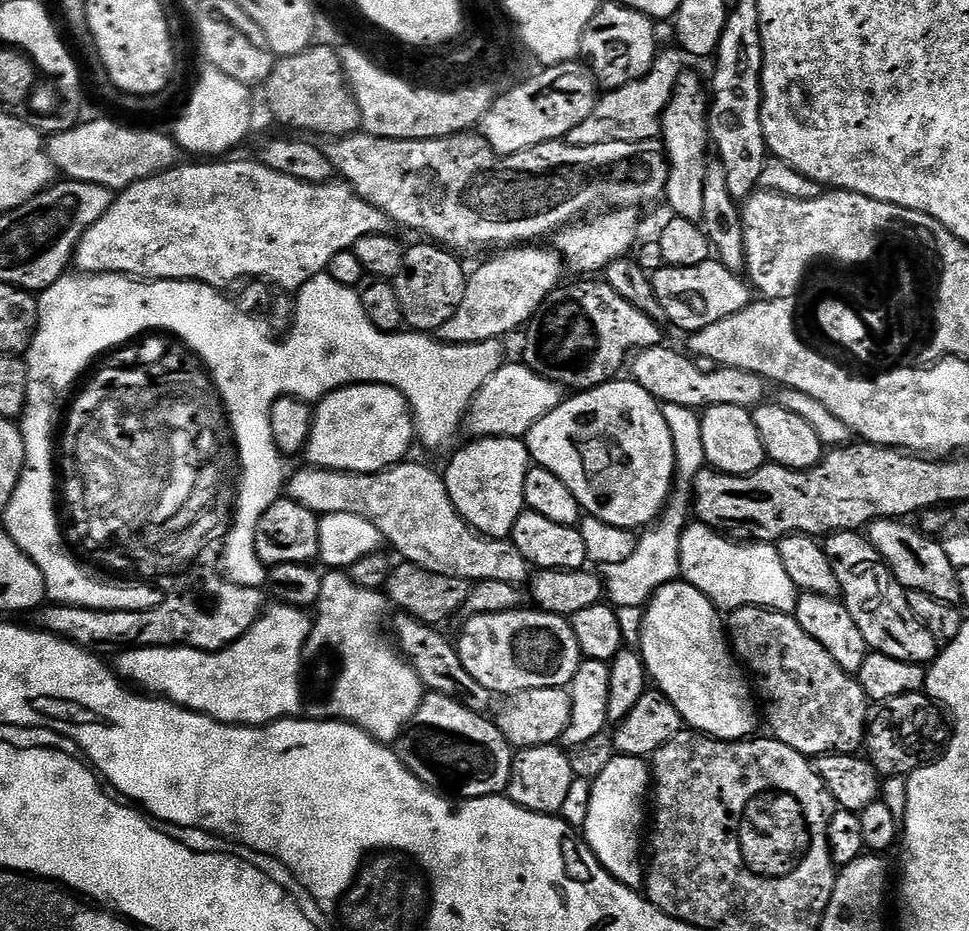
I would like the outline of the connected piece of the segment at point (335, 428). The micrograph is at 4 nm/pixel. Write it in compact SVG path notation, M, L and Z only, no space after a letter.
M350 384L331 392L315 405L306 457L311 467L328 468L332 472L383 472L401 463L412 444L412 408L402 393L385 384Z

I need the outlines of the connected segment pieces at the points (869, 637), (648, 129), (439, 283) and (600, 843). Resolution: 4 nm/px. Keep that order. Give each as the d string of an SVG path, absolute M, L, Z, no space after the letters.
M834 532L823 541L823 545L825 554L830 558L830 566L834 566L834 578L838 578L842 602L850 610L850 618L858 622L858 630L862 630L862 638L866 638L869 649L890 654L890 658L898 658L902 662L931 665L938 655L938 641L914 614L909 593L896 581L887 562L880 557L880 552L867 535L860 532Z
M672 46L669 52L661 51L650 71L621 88L605 91L597 99L596 109L579 126L574 126L566 138L567 143L578 146L598 146L602 142L642 142L655 140L661 135L660 120L666 106L678 86L678 78L686 71L686 56L679 47Z
M435 242L420 243L424 244L416 244L405 251L402 270L398 270L394 283L405 325L421 334L432 334L454 318L454 310L462 303L462 294L466 294L469 273L460 265L456 257L459 255Z
M617 754L598 774L598 778L591 781L592 794L590 800L590 814L586 814L586 822L582 829L584 840L588 843L588 849L598 858L598 862L604 869L627 888L640 890L646 884L646 868L640 864L640 847L646 844L646 820L644 824L644 811L650 808L650 789L653 787L652 770L647 759L639 756L621 756Z

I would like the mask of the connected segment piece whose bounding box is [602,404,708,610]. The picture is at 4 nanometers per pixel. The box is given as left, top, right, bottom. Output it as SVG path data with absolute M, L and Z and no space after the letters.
M665 404L662 407L662 418L666 418L666 426L670 426L670 438L674 442L676 474L672 492L668 495L668 502L665 504L659 520L639 533L634 554L630 554L630 558L626 558L626 562L603 565L604 590L607 599L617 609L643 609L658 589L681 579L680 547L682 546L682 534L690 523L690 513L694 508L692 483L696 481L700 471L708 464L706 449L702 447L700 417L701 413L695 408L674 406L673 404Z

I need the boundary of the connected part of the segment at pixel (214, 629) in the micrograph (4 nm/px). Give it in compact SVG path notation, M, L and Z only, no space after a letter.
M220 574L210 577L204 586L207 594L215 597L213 604L209 608L202 608L194 601L188 600L180 610L180 620L184 625L179 631L182 634L182 645L186 648L220 652L230 647L258 623L270 604L269 593L263 587L247 588L232 583Z

